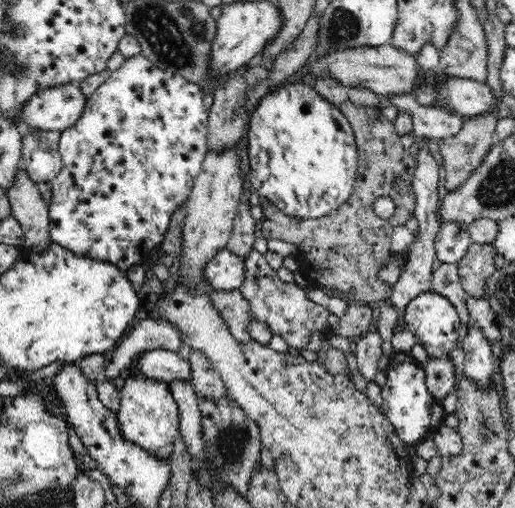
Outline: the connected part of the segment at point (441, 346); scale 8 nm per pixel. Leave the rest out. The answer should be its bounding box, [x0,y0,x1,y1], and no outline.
[404,291,463,360]

